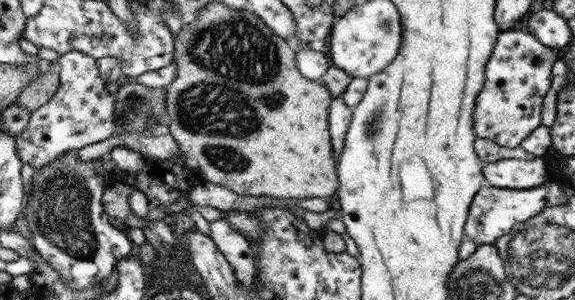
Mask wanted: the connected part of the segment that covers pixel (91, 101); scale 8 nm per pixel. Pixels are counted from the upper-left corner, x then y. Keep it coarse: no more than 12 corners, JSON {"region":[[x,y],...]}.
{"region":[[59,56],[60,89],[16,136],[36,170],[122,130],[94,57]]}

